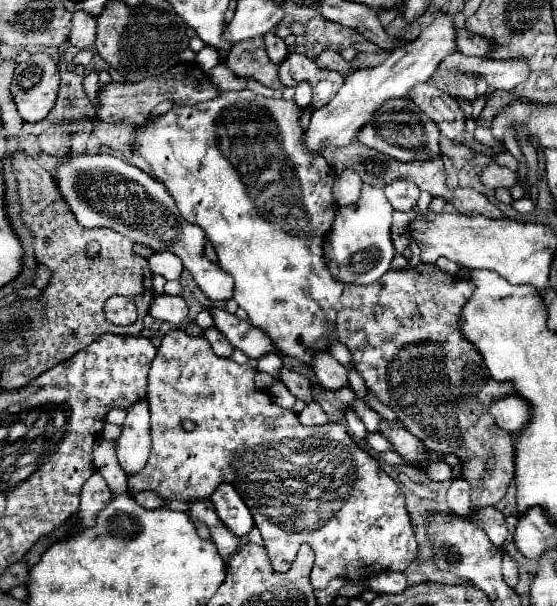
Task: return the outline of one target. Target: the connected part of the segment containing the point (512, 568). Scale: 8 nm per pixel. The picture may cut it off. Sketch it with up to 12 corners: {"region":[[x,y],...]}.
{"region":[[503,555],[503,577],[509,587],[517,585],[517,561]]}

